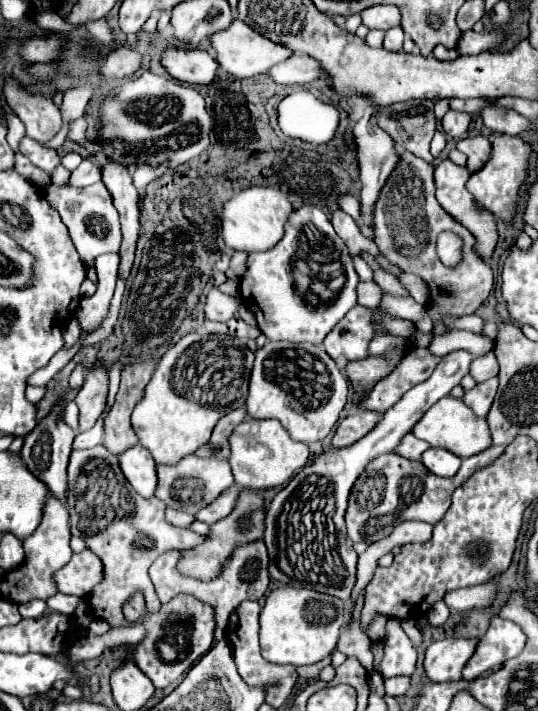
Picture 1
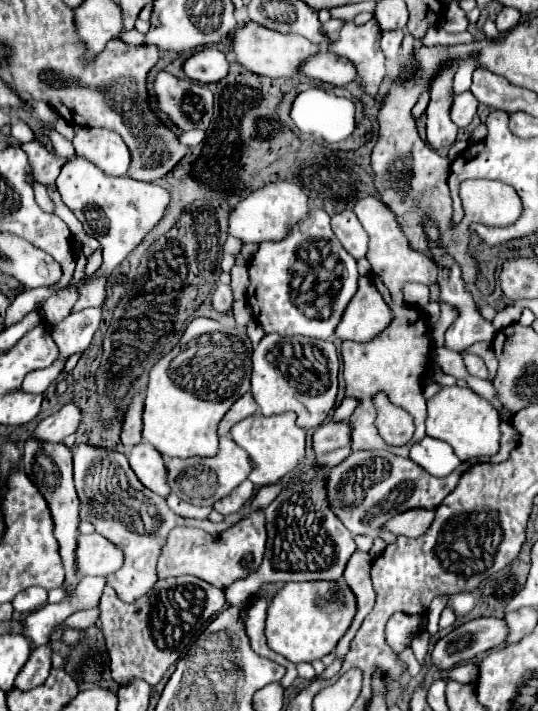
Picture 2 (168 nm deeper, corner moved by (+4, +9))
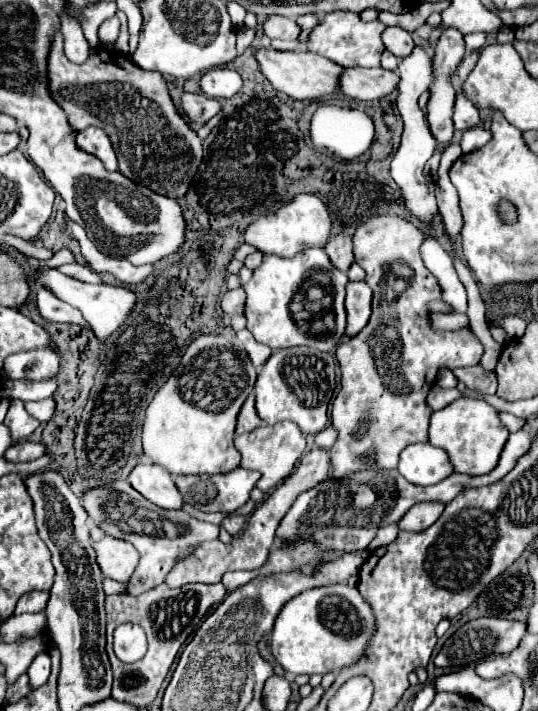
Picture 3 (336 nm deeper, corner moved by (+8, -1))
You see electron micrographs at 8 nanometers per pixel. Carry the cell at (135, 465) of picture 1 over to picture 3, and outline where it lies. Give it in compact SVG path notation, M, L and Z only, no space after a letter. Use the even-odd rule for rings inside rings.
M150 462L138 464L132 470L132 474L128 476L128 482L146 500L150 500L152 504L156 504L160 508L174 510L174 508L182 508L182 504L184 504L182 494L178 492L172 474Z

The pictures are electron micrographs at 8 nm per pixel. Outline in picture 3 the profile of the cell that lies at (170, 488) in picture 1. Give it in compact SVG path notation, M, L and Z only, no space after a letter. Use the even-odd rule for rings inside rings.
M236 468L228 474L178 476L176 486L184 500L204 512L234 512L250 500L260 472Z

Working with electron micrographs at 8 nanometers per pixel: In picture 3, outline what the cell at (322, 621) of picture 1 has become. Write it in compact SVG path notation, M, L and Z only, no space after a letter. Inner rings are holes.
M332 584L306 590L282 608L270 636L270 650L288 676L328 674L362 660L370 636L374 636L374 612L370 604L366 604L358 588Z

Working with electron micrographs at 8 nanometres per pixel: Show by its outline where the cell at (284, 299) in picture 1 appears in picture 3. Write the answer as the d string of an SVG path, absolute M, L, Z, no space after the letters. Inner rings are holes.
M308 248L302 254L294 256L294 258L278 258L274 254L264 254L264 262L260 268L254 270L254 276L250 278L248 284L244 284L244 290L248 294L246 298L246 328L252 332L252 336L270 346L272 350L280 350L280 348L292 348L292 346L310 346L310 348L318 348L318 350L332 350L340 338L344 336L344 328L346 328L346 310L344 310L344 286L348 282L348 276L340 270L336 270L330 260L326 258L324 248ZM312 272L324 272L330 276L330 286L334 290L334 312L338 316L338 328L334 330L334 334L328 340L316 340L316 338L304 338L304 332L296 326L296 322L292 320L290 312L288 312L288 304L292 300L292 296L298 292L298 286L312 274Z

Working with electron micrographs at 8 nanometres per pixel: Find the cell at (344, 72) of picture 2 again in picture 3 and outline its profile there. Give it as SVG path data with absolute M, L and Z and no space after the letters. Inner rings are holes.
M346 68L340 78L342 94L356 100L378 100L394 92L398 74L384 68Z

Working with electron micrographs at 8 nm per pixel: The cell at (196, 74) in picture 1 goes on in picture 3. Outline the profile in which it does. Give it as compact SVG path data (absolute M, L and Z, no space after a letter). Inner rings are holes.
M214 68L200 80L202 92L212 98L232 98L242 88L242 78L232 68Z

